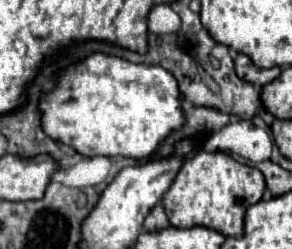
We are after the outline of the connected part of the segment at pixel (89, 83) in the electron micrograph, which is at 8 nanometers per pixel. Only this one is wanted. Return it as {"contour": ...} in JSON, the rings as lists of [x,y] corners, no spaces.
{"contour":[[[91,53],[85,59],[65,67],[57,79],[51,93],[45,95],[39,103],[41,129],[55,141],[61,141],[69,147],[75,147],[85,157],[105,155],[105,157],[149,157],[157,145],[173,131],[179,129],[185,121],[183,111],[179,109],[183,95],[177,87],[175,77],[159,65],[137,65],[115,55]]]}

